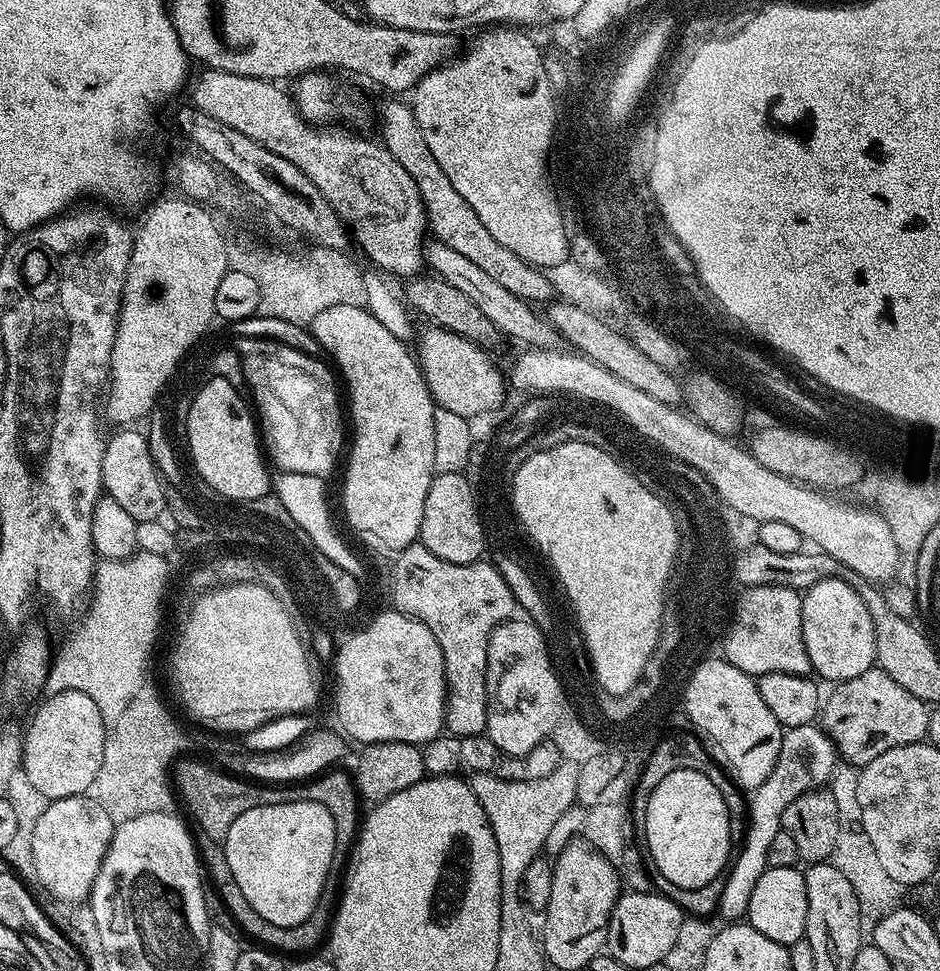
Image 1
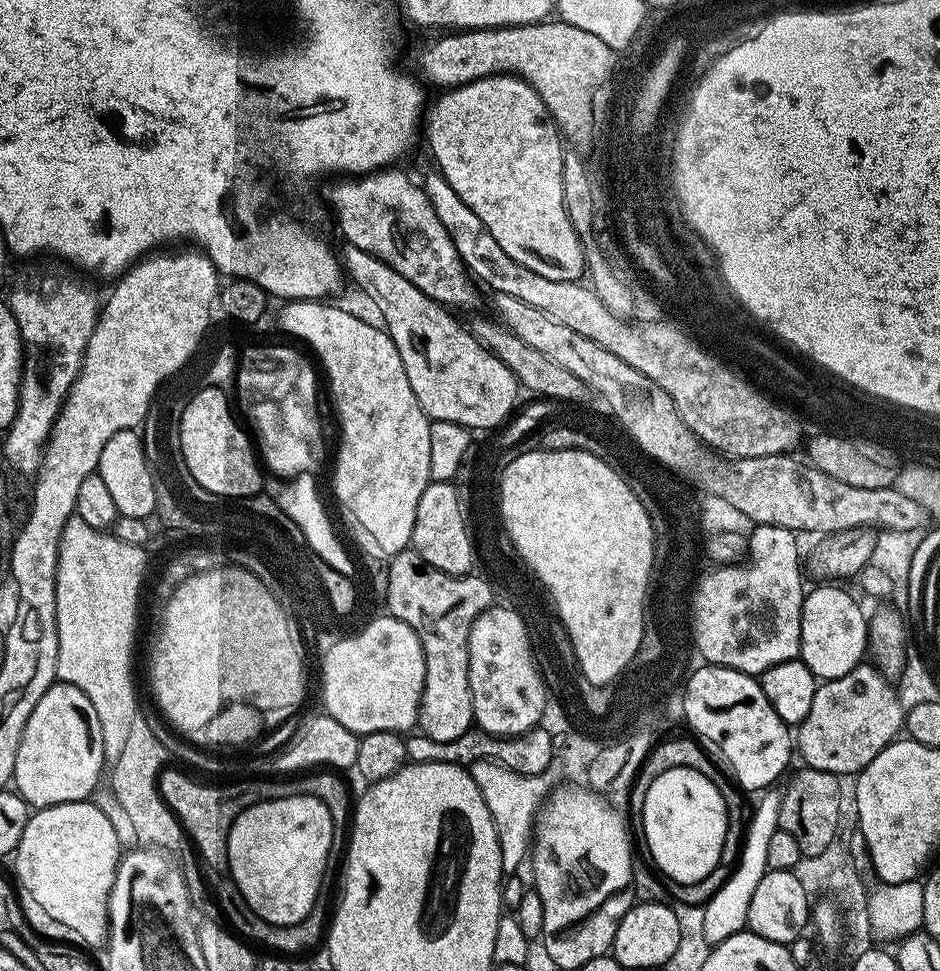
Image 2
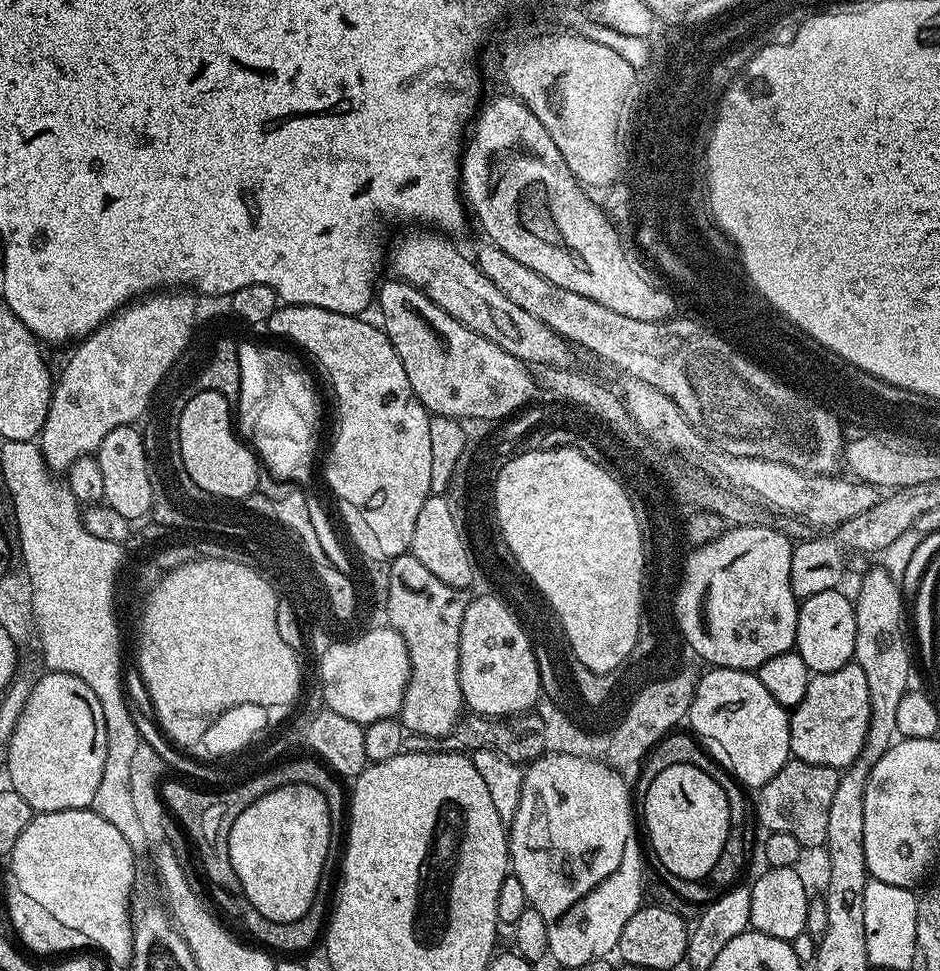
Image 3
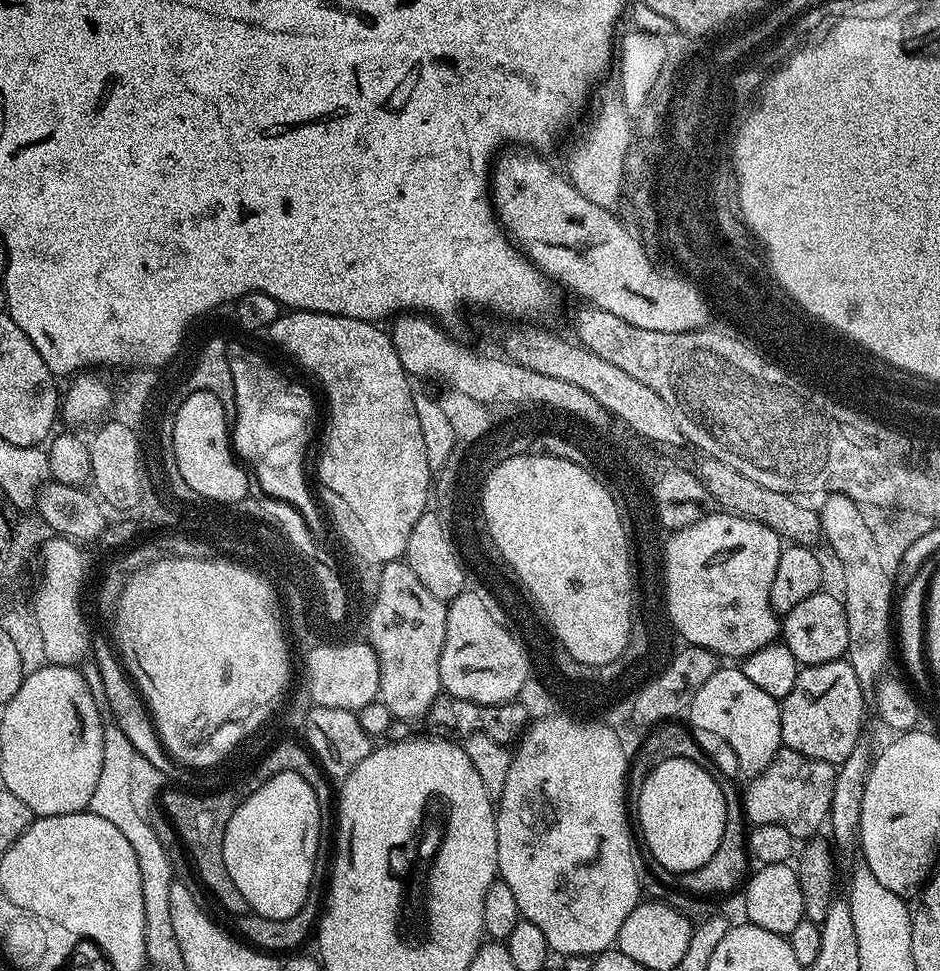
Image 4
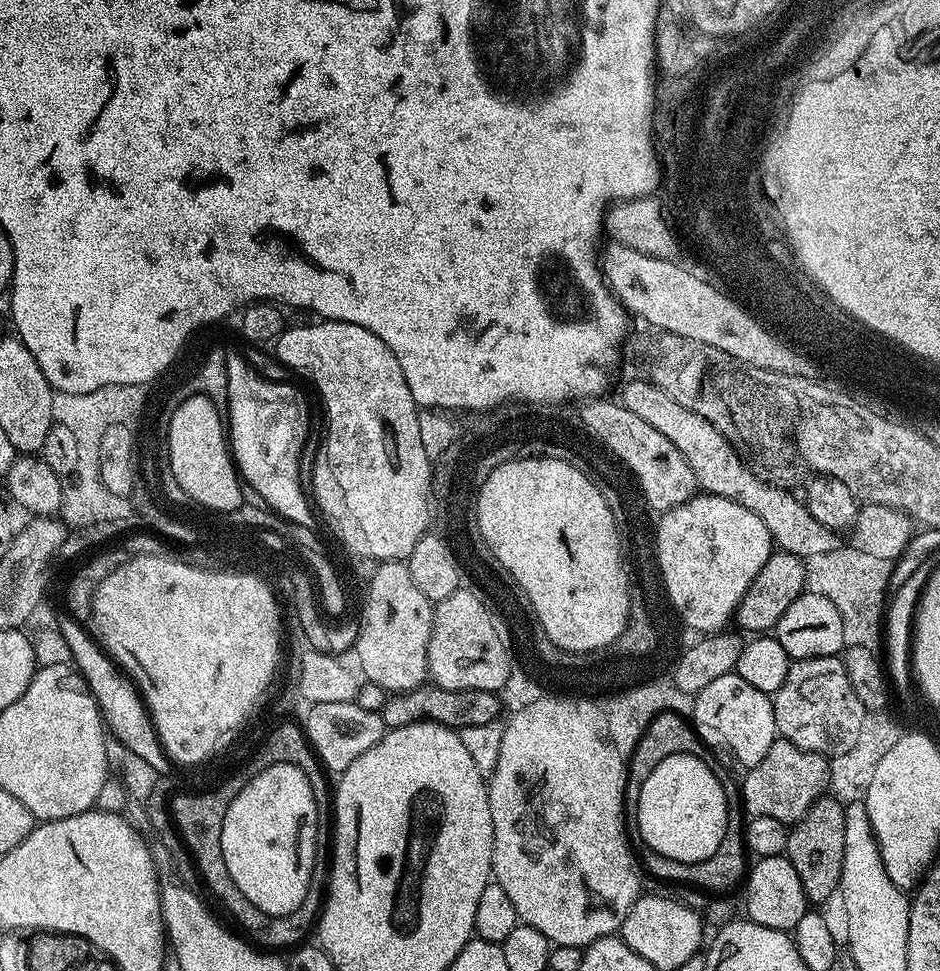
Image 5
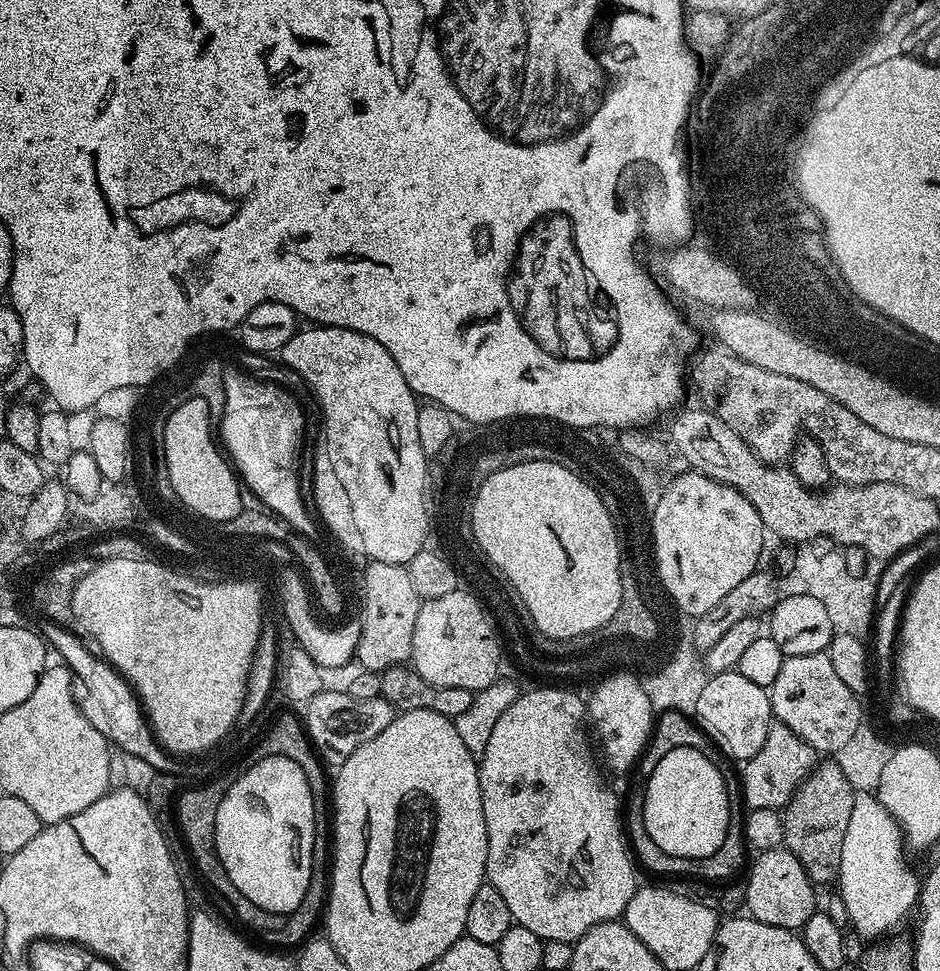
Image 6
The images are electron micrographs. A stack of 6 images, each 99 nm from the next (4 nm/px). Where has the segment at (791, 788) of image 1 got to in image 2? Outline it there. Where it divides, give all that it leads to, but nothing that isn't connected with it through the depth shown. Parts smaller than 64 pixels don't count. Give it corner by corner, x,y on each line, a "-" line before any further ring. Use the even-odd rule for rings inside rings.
768,790
759,797
760,800
750,812
748,832
744,835
744,844
740,848
740,859
736,861
735,868
726,878
724,885
708,899
703,905
706,912
703,918
703,933
706,934
706,942
715,946
726,942
734,934
745,931
748,927
748,915
750,914
750,898
758,887
758,882
770,871
766,862
766,854
770,838
776,833
780,822
781,793
776,790

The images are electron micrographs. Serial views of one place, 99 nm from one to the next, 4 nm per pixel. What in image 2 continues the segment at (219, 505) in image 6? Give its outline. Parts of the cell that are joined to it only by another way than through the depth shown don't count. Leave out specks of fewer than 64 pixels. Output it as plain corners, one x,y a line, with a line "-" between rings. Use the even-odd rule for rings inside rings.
221,389
199,391
189,398
181,418
182,458
198,486
206,491
216,495
221,492
245,492
247,496
255,496
261,491
262,468
249,433
243,423
240,425
236,421
237,413
234,408
232,413
228,400
229,393

